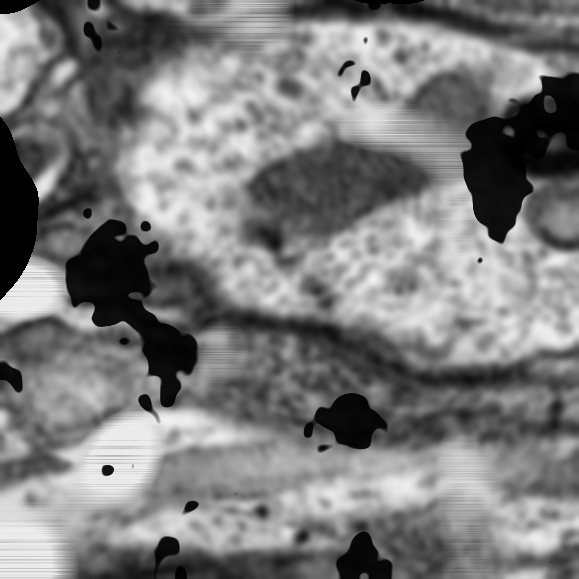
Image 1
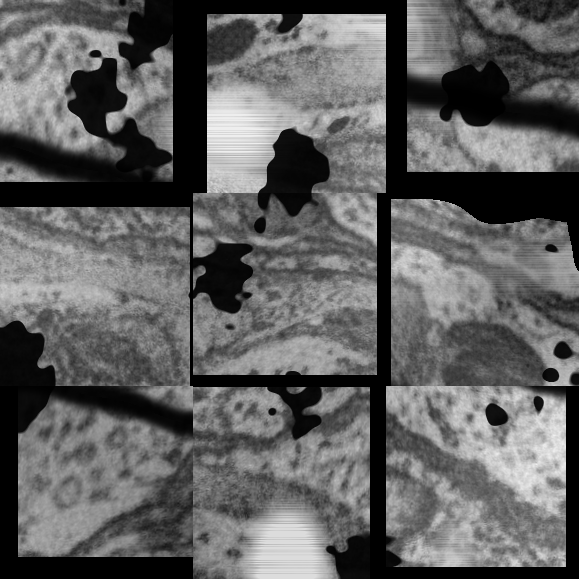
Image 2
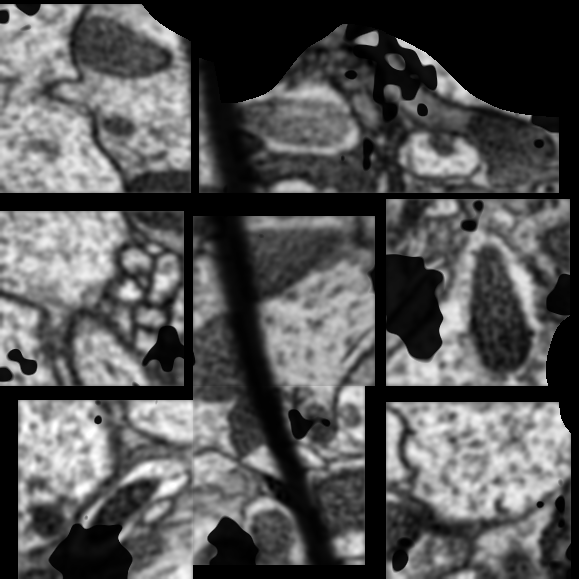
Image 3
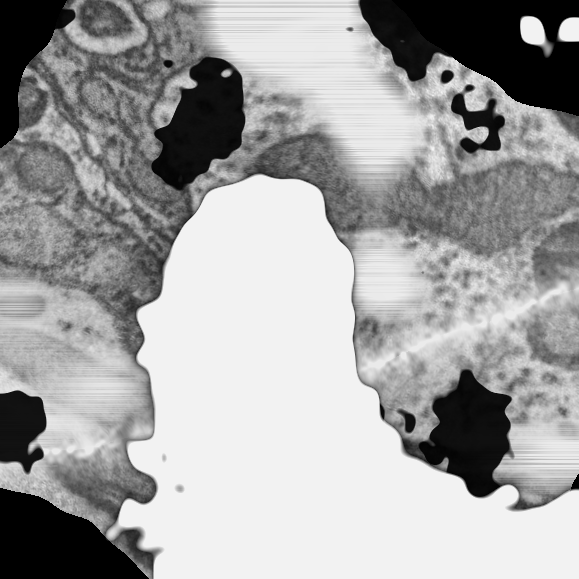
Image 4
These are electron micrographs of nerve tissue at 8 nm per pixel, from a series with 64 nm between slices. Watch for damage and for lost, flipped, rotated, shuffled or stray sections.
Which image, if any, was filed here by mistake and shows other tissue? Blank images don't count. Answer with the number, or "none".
3

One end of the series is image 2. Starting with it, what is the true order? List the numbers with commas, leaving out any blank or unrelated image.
2, 1, 4

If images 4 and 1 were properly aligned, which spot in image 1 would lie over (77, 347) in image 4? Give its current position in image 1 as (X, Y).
(196, 448)

